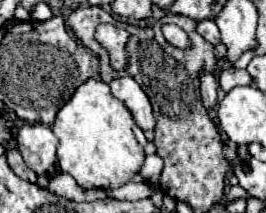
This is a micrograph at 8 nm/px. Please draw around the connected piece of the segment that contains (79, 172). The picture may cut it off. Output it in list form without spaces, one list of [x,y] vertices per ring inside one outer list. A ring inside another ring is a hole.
[[[85,81],[71,97],[71,101],[67,101],[67,105],[63,105],[63,109],[59,109],[57,119],[53,123],[53,133],[59,139],[59,149],[57,149],[57,157],[59,157],[59,169],[63,173],[69,173],[83,189],[115,189],[121,187],[125,183],[131,181],[131,177],[135,173],[139,173],[143,161],[145,161],[145,153],[143,147],[147,143],[143,131],[135,125],[129,109],[115,97],[111,97],[109,85],[103,81]]]

